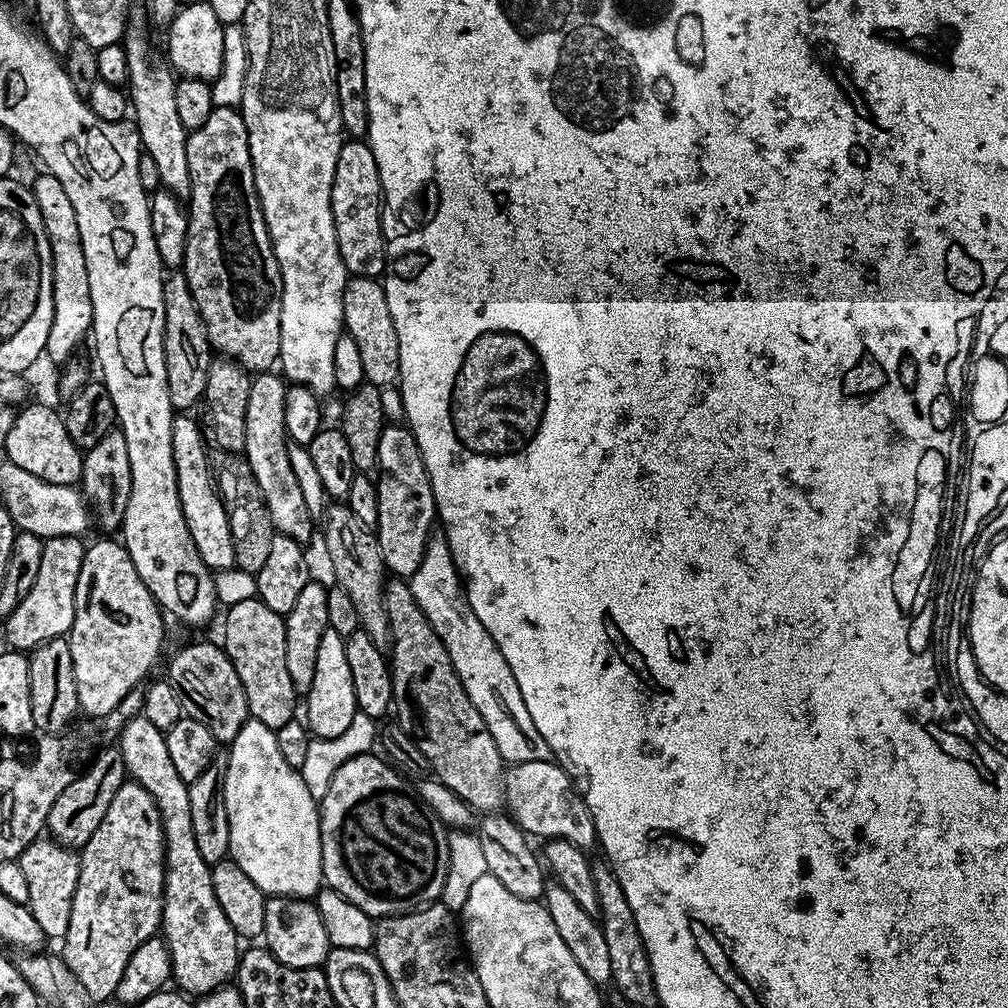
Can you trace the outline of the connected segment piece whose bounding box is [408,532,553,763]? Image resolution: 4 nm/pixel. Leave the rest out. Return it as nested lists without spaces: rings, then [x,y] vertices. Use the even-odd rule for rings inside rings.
[[[436,532],[429,537],[422,564],[411,576],[408,585],[419,608],[434,626],[435,633],[442,638],[443,645],[446,646],[447,653],[451,658],[451,664],[454,666],[470,702],[474,702],[478,714],[482,714],[482,722],[486,722],[494,740],[494,746],[498,746],[503,760],[515,763],[551,761],[553,755],[550,746],[546,746],[546,738],[542,738],[542,734],[538,734],[538,730],[530,718],[530,710],[526,710],[522,690],[518,690],[518,682],[514,682],[514,674],[510,670],[509,663],[502,657],[493,639],[490,638],[489,632],[478,622],[477,615],[469,605],[467,593],[463,589],[462,578],[456,570],[447,537],[443,533]]]

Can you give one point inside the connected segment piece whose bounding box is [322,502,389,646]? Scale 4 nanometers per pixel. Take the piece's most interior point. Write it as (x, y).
(353, 549)

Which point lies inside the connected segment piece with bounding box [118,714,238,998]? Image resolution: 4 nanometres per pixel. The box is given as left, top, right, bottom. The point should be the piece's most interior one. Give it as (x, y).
(202, 943)

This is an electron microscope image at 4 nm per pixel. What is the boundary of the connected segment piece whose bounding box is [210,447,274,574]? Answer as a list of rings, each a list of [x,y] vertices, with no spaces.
[[[213,447],[210,452],[210,467],[213,473],[218,474],[218,491],[224,507],[228,509],[230,534],[234,538],[235,567],[254,574],[262,570],[266,557],[270,554],[270,542],[274,535],[270,510],[266,506],[262,490],[243,455]]]

